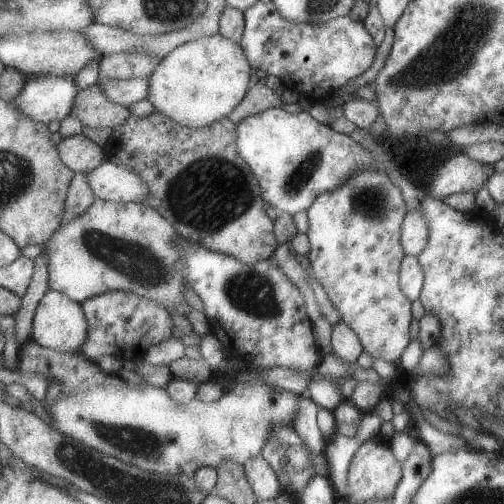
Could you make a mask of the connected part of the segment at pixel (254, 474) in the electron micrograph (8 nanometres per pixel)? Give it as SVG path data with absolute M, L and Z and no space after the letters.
M257 455L250 458L244 465L246 479L259 501L273 500L282 493L280 482L268 462Z

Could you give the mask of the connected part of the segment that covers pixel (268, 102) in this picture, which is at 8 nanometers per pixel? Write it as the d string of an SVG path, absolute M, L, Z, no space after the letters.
M257 83L250 86L246 97L227 118L233 124L238 124L248 116L265 112L273 107L283 106L282 100L278 98L276 92L273 92L267 85Z

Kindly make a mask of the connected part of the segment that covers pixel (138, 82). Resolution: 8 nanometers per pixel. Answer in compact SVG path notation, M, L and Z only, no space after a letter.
M149 78L100 79L98 82L103 94L114 103L130 106L148 99Z

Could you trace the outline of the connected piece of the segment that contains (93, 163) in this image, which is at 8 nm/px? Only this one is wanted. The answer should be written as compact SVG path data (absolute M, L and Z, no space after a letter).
M84 133L62 138L57 146L62 163L74 173L90 173L103 164L103 149Z

